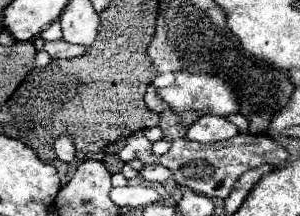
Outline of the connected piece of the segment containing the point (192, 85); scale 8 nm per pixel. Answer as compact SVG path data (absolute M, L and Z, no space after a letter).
M175 72L177 82L169 88L161 88L159 96L173 108L177 116L185 122L185 126L191 126L195 120L199 120L205 114L217 114L217 116L229 116L239 112L239 100L235 94L235 84L229 78L221 76L209 76L209 74L185 74Z

